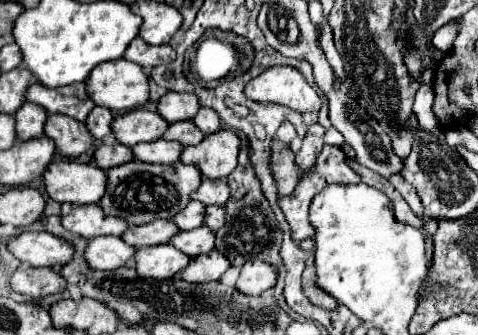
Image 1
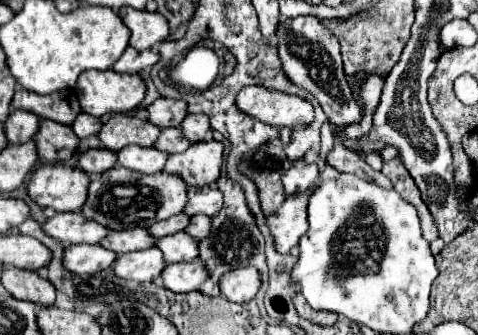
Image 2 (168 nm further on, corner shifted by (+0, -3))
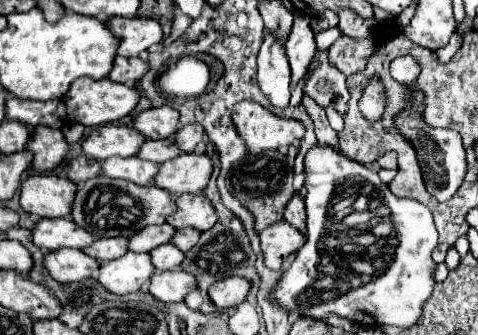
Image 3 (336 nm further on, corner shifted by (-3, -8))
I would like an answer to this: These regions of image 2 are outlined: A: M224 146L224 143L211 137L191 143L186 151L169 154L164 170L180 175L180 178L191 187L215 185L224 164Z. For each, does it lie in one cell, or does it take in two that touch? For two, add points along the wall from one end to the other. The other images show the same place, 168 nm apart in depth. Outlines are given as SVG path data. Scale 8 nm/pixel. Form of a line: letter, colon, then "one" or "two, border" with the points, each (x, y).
A: one

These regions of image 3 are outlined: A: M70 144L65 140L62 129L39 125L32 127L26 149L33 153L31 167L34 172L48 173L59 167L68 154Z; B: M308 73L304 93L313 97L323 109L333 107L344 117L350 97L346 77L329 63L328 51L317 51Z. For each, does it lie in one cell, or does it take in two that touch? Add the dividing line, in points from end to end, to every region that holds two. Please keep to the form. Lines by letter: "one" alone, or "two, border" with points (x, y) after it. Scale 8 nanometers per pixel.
A: one
B: one

